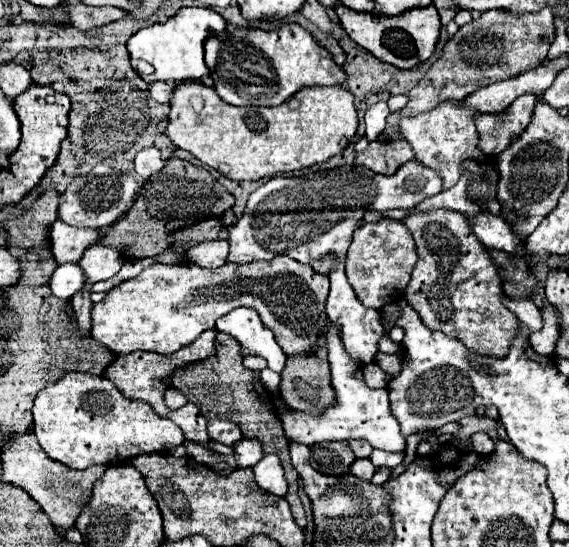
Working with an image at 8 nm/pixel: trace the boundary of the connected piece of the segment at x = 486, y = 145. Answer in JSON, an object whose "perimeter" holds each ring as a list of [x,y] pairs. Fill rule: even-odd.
{"perimeter":[[[523,94],[503,114],[477,114],[477,130],[479,130],[479,136],[481,136],[479,148],[487,156],[499,156],[511,144],[511,138],[519,136],[527,128],[527,124],[531,122],[535,100],[537,100],[537,94]]]}

